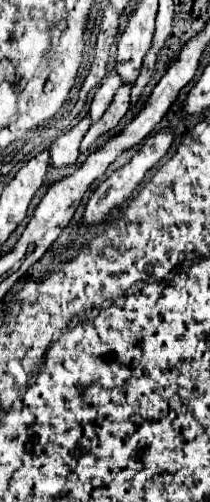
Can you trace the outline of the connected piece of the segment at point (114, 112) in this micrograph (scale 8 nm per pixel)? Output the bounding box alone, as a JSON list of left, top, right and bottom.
[80,88,130,154]

